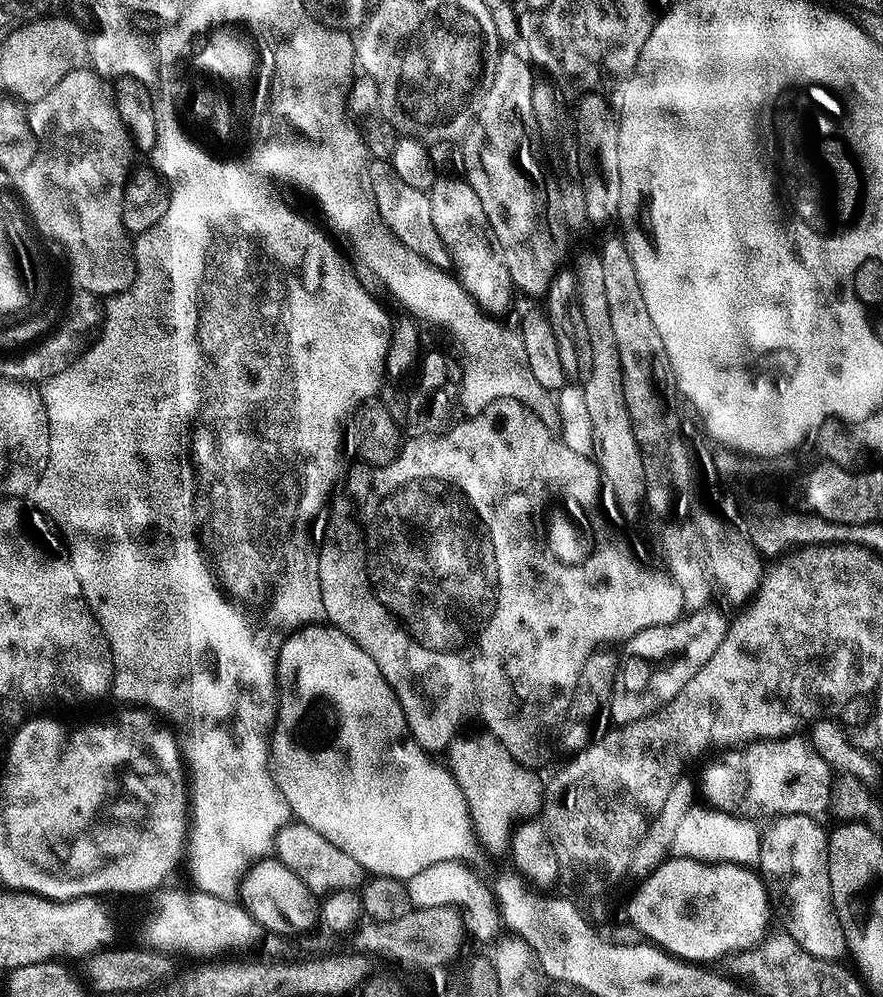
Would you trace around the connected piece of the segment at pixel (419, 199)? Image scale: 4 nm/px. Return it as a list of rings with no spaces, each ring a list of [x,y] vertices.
[[[372,160],[369,163],[368,186],[374,194],[374,202],[378,206],[382,222],[394,233],[398,242],[402,242],[402,246],[406,246],[436,268],[448,270],[453,267],[452,255],[446,250],[442,238],[438,238],[438,229],[434,227],[428,192],[414,190],[414,186],[406,186],[406,182],[402,182],[402,178],[394,174],[392,165],[387,160]]]

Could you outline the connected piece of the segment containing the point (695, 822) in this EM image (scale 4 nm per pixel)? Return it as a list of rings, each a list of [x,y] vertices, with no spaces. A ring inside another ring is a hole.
[[[694,806],[686,810],[681,825],[678,826],[675,851],[690,860],[703,860],[717,864],[742,864],[752,866],[760,855],[762,832],[752,828],[753,821],[739,814],[722,812],[711,806]]]

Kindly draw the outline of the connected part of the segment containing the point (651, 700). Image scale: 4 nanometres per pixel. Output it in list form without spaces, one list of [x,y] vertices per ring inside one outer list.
[[[700,606],[689,611],[683,618],[634,634],[626,642],[632,653],[623,657],[615,691],[636,692],[637,717],[652,715],[670,703],[677,694],[714,658],[714,650],[722,646],[730,627],[729,617],[724,617],[716,608]]]

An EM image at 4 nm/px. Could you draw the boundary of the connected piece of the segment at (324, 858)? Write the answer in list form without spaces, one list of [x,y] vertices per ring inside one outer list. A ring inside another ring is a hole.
[[[289,822],[281,828],[276,835],[274,845],[275,859],[284,867],[289,868],[314,894],[327,894],[329,892],[350,892],[359,889],[365,883],[366,873],[364,867],[344,850],[338,850],[332,842],[326,842],[322,834],[310,830],[310,826],[299,822]]]

